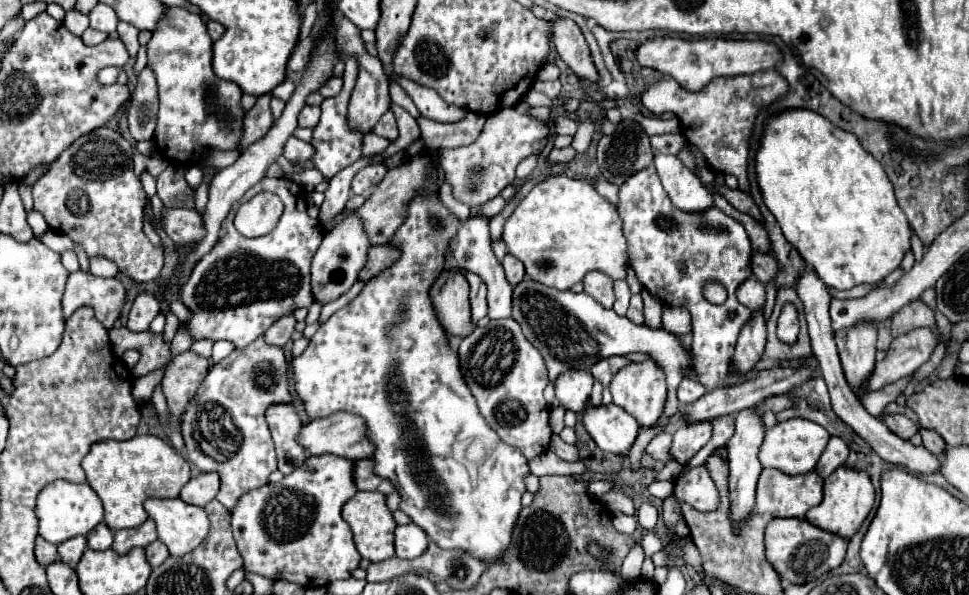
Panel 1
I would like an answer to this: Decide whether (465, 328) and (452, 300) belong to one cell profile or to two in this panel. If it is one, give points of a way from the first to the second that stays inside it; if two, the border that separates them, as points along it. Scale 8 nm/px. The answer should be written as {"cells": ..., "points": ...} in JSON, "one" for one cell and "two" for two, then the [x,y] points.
{"cells":"one","points":[[452,314]]}

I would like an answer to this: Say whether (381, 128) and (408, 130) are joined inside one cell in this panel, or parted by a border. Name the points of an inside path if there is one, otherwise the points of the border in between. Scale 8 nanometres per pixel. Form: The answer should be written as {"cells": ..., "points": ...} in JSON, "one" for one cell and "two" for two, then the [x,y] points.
{"cells":"two","points":[[390,109],[391,112],[393,112],[393,114],[395,115],[399,130],[399,137],[397,138],[397,141],[392,143]]}

